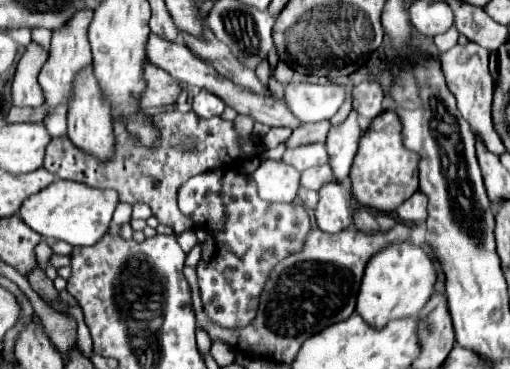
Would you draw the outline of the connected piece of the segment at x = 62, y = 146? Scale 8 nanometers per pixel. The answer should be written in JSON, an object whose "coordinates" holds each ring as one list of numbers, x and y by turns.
{"coordinates":[[165,110,153,114,151,124,161,130,161,136,153,148,147,148,137,138,133,138,133,134,129,134,121,118,113,120,115,146,113,156,105,162,99,162,91,154,85,154,69,138,51,138,45,150,43,166,61,180,75,180,93,188,113,188,119,192,121,202,145,202,151,206,153,216,159,220,159,224,165,224,173,228,175,234,181,234,185,230,191,230,191,222,181,214,177,206,177,190,181,182,217,166,233,166,237,164,237,158,241,154,255,156,259,152,259,146,255,144,253,136,241,142,233,124,219,116,199,118,193,112,183,114,179,110]]}

